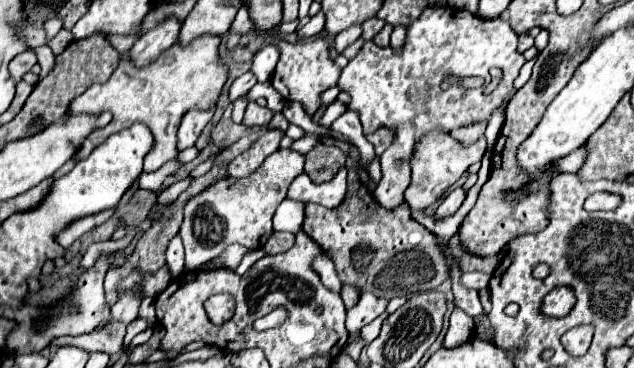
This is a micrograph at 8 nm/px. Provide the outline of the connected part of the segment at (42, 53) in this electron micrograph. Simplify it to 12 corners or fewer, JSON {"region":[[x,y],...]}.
{"region":[[49,46],[29,48],[37,54],[41,72],[38,83],[53,68],[53,52]]}

